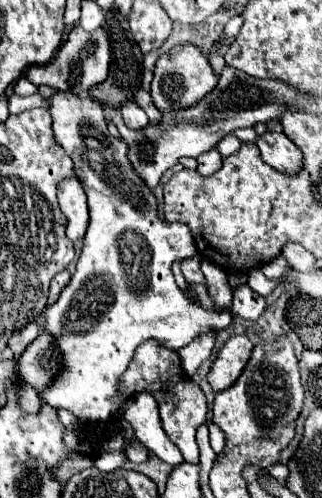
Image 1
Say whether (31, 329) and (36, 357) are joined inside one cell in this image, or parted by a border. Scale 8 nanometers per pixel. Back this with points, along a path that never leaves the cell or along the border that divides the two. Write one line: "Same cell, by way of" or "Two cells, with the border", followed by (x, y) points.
Two cells, with the border (16, 358), (19, 357), (19, 355), (22, 355), (23, 351), (26, 350), (26, 348), (41, 333)

